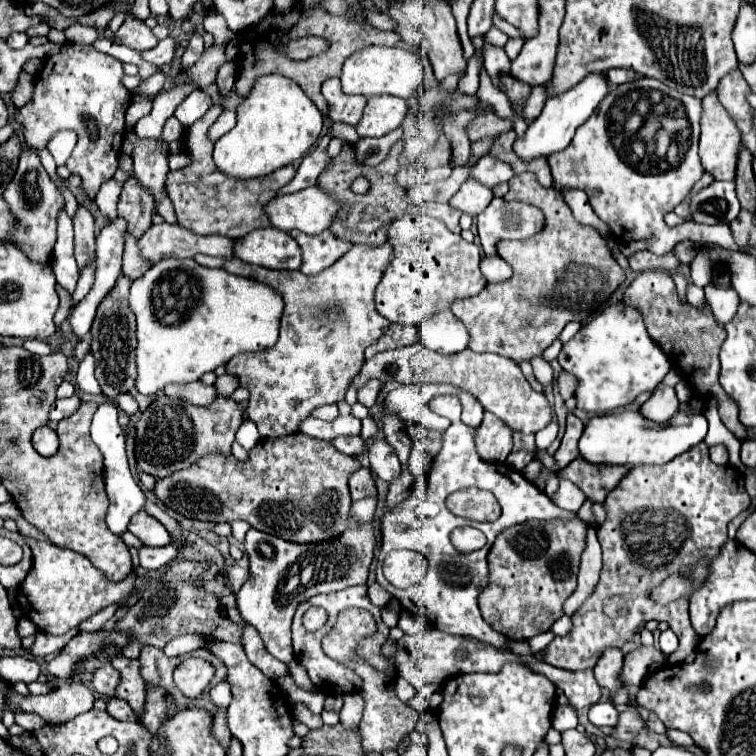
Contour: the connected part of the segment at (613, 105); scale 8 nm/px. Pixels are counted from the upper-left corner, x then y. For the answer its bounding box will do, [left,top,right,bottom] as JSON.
[548,78,738,256]

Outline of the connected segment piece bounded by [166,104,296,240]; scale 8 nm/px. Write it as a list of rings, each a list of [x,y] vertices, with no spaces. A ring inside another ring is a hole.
[[[214,104],[200,120],[196,120],[192,126],[184,130],[182,144],[184,152],[190,156],[190,164],[180,170],[168,172],[166,190],[176,208],[176,218],[180,226],[196,234],[220,234],[236,240],[256,228],[266,228],[270,224],[264,214],[264,204],[272,200],[278,194],[278,190],[294,178],[296,170],[294,166],[284,166],[278,172],[272,172],[270,176],[250,180],[232,178],[220,172],[212,160],[212,142],[208,138],[208,128],[216,122],[222,110],[224,110],[222,104]]]

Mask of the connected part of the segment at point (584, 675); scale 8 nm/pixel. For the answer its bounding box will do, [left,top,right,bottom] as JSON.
[520,656,602,710]

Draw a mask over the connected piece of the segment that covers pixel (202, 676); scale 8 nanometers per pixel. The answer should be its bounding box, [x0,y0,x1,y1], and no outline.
[174,657,214,698]

